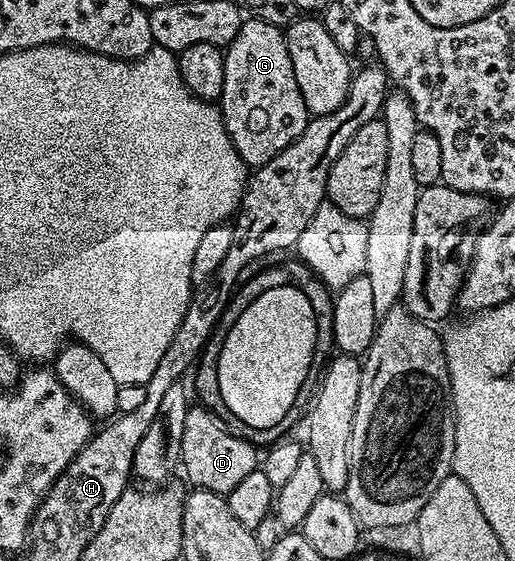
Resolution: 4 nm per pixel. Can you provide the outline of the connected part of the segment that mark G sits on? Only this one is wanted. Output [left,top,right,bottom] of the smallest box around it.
[218,18,309,169]

